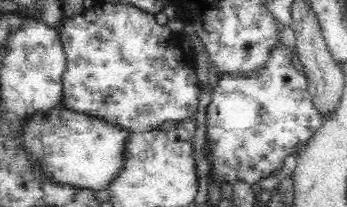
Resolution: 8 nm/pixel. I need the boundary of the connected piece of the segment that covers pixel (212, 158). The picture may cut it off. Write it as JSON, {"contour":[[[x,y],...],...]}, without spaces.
{"contour":[[[279,44],[275,48],[271,49],[271,58],[267,66],[256,73],[253,73],[249,78],[232,78],[229,75],[223,75],[219,78],[217,85],[213,88],[211,94],[211,100],[206,110],[206,124],[204,124],[204,132],[206,132],[206,142],[204,142],[204,156],[210,164],[210,173],[208,174],[208,182],[214,182],[214,186],[222,186],[222,184],[228,184],[228,186],[236,186],[238,182],[242,184],[258,184],[261,180],[266,178],[272,178],[276,176],[282,168],[284,168],[284,158],[289,154],[292,154],[292,148],[295,146],[304,146],[308,143],[308,140],[312,139],[312,136],[316,135],[316,132],[323,126],[323,120],[321,116],[317,114],[316,107],[314,106],[306,76],[303,72],[298,71],[293,62],[293,54],[291,49]]]}

